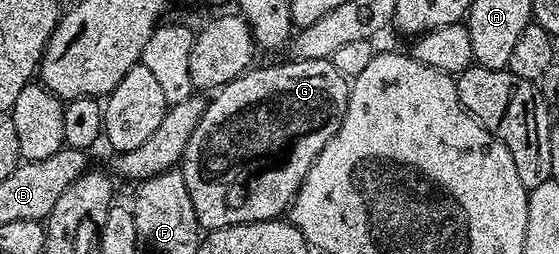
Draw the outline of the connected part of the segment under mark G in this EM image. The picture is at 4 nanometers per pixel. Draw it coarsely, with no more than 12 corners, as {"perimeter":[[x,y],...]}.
{"perimeter":[[330,58],[248,69],[181,163],[204,231],[290,211],[351,95]]}

